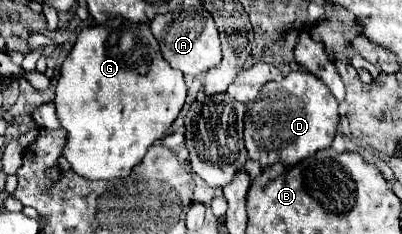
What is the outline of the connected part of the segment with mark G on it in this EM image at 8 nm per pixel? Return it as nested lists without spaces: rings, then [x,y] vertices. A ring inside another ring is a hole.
[[[110,18],[106,20],[106,24],[84,28],[78,34],[74,48],[66,56],[56,82],[54,106],[62,128],[68,132],[62,154],[70,162],[72,170],[82,178],[124,178],[136,164],[142,162],[148,148],[170,130],[184,106],[184,100],[186,84],[182,72],[170,68],[170,64],[162,58],[158,40],[152,36],[148,24],[134,24],[122,22],[120,18]]]

